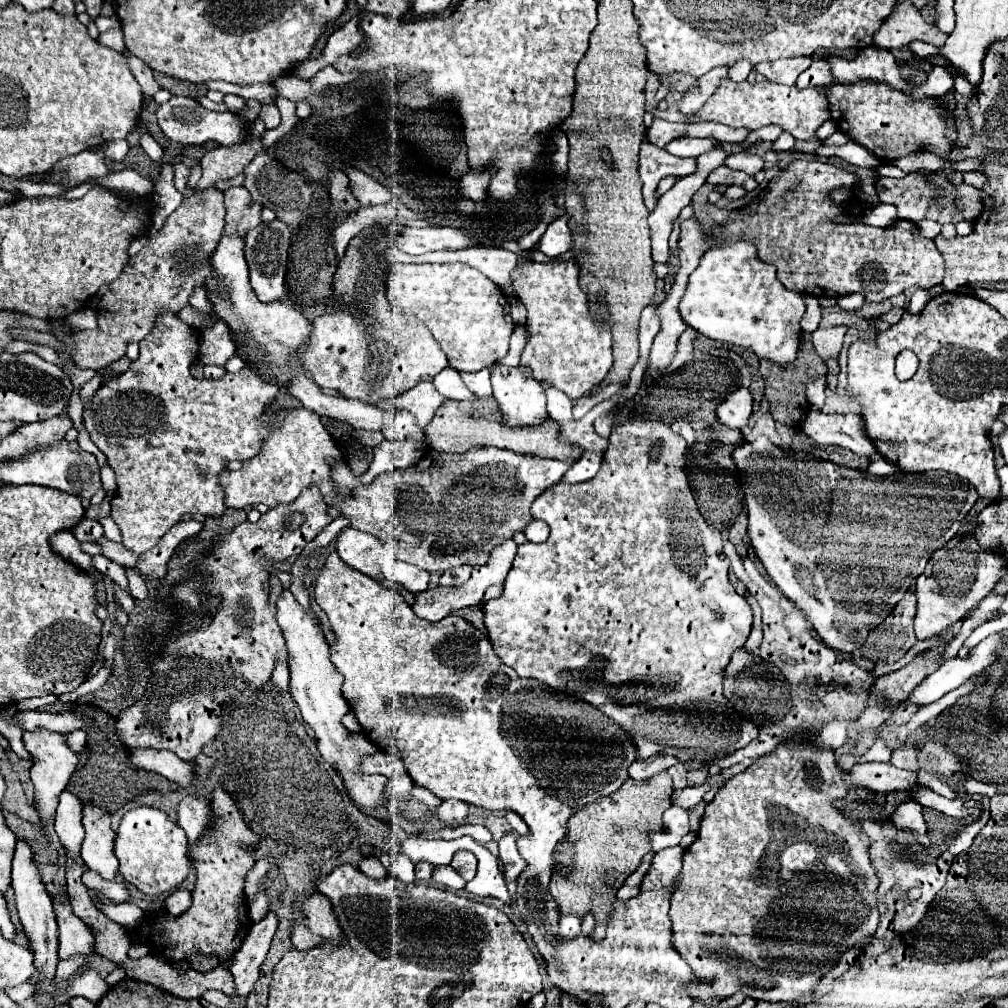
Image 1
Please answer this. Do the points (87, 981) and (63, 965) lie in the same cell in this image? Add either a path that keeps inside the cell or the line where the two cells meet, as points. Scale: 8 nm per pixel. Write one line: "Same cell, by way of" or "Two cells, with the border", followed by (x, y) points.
Two cells, with the border (66, 985), (72, 982), (75, 975), (79, 974), (85, 967)

